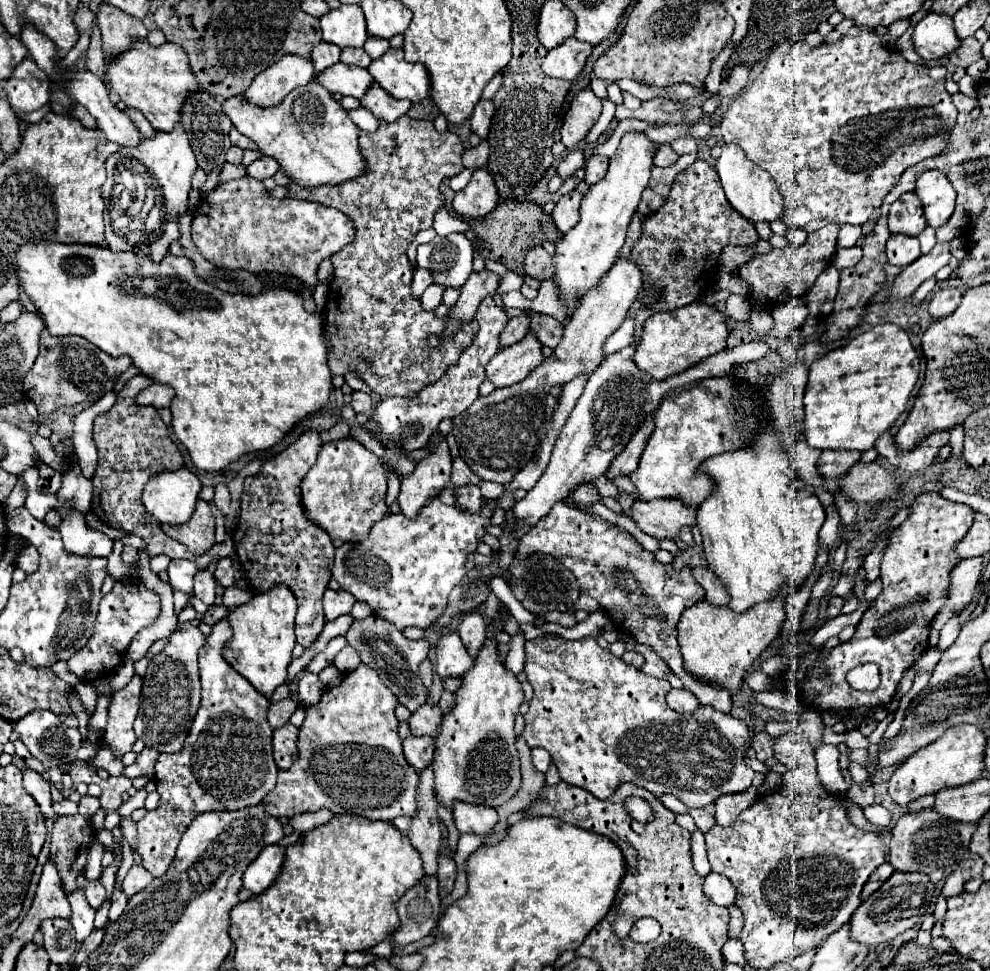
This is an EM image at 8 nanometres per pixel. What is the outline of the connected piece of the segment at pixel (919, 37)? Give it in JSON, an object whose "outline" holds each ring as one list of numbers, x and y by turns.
{"outline":[[928,12,912,32,912,46,924,60,938,60,960,46,956,38,952,18,946,14]]}

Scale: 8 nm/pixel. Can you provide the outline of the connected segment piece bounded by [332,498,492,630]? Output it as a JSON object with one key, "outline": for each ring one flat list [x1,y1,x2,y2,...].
{"outline":[[432,498,422,506,414,520,402,512,386,514,372,524,366,540,342,542,336,548,332,578,342,590,366,602,376,616,392,622,398,630,408,626,428,628,444,614,452,588,462,582,466,554,476,552,476,532,480,526,490,524,490,516,492,510,482,508,470,514,442,504,440,498]]}

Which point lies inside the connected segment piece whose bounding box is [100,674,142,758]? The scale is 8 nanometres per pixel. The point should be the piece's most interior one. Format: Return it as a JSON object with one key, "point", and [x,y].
{"point":[119,737]}

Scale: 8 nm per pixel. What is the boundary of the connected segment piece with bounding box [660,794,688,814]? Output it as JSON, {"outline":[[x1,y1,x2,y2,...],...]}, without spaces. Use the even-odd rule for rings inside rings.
{"outline":[[664,794,664,796,660,796,660,800,662,800,662,804,664,804,666,808,670,808,674,814,686,814,686,812,688,812,688,808,686,808,676,796,672,796,672,794]]}

